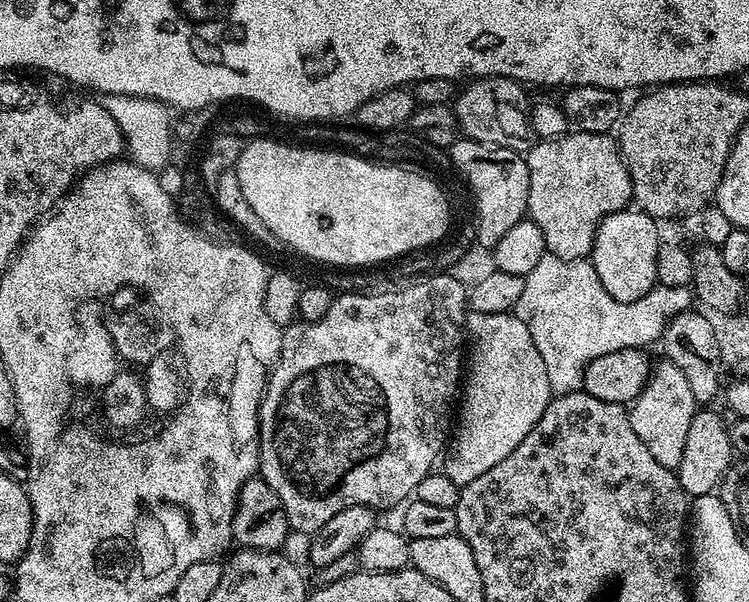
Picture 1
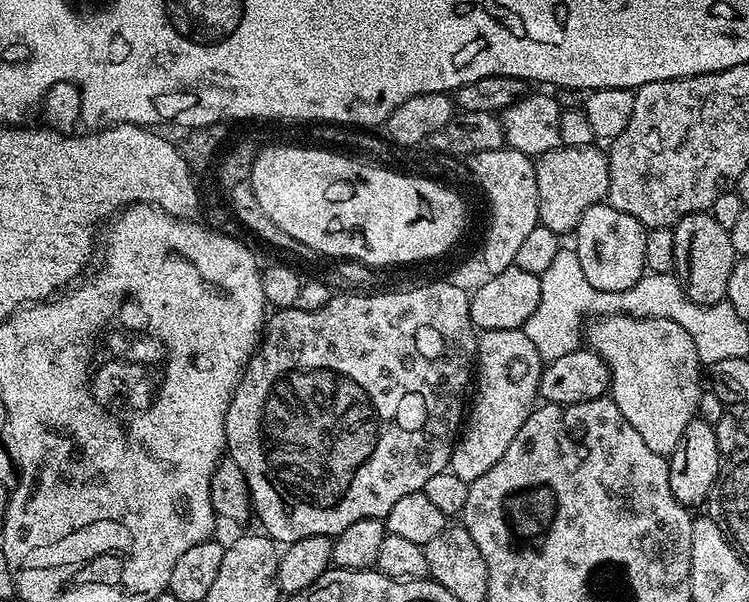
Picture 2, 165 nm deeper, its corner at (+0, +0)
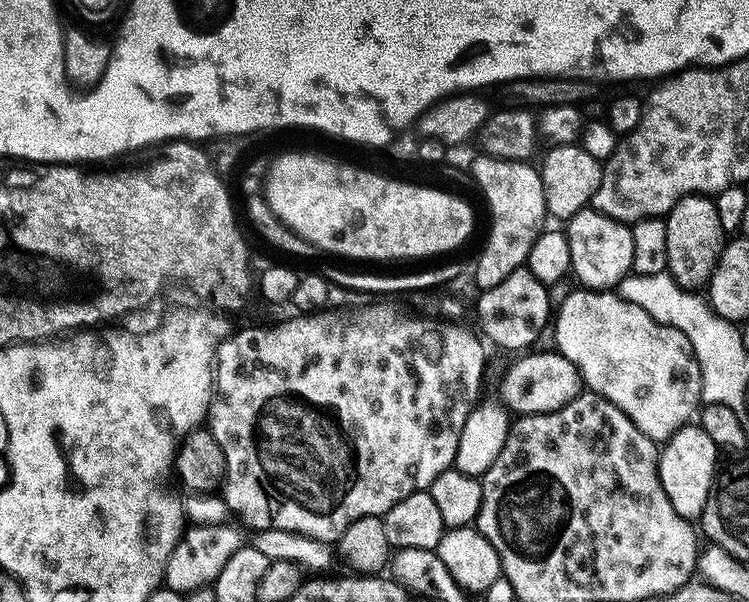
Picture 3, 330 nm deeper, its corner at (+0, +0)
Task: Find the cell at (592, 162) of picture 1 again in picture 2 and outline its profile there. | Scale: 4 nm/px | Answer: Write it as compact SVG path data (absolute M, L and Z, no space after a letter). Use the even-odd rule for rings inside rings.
M563 146L550 150L546 154L542 154L535 161L536 165L536 181L538 182L538 198L540 199L540 224L545 228L549 228L552 232L557 234L571 233L582 218L582 214L586 214L586 210L590 210L590 206L601 203L608 194L608 158L603 151L599 152L596 146L589 146L586 148L565 148Z

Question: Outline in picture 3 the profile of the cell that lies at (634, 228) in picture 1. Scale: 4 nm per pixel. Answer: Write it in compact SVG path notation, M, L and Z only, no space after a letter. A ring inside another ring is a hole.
M589 206L566 222L566 235L572 259L571 275L581 280L588 290L612 290L633 271L634 238L629 225L610 218Z

